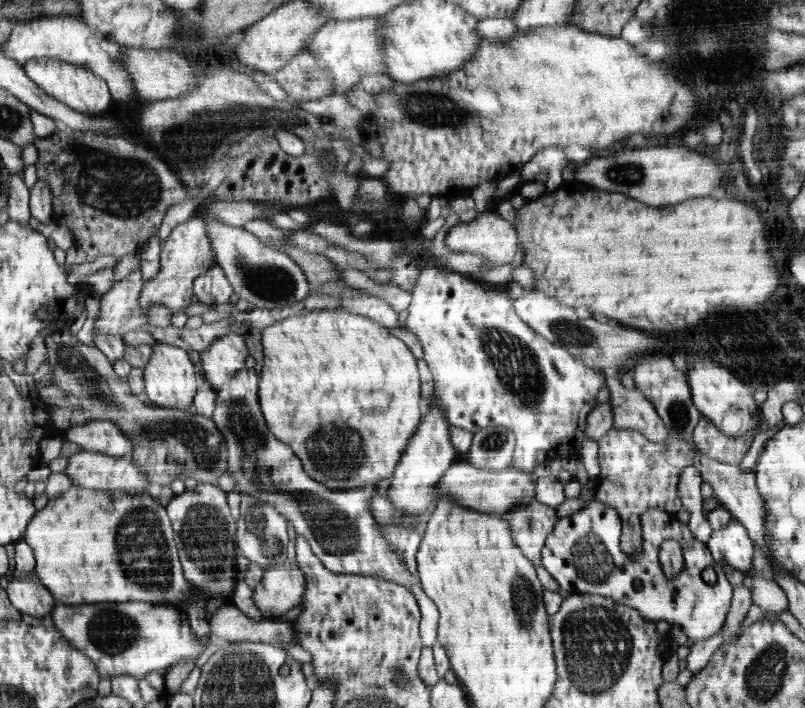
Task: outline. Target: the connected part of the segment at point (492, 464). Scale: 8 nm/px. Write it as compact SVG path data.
M498 425L474 433L466 460L478 469L502 470L513 465L516 437L512 429Z

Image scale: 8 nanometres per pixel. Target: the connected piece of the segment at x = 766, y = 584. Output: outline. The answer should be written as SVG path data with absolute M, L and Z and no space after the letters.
M751 572L753 587L751 591L752 602L766 611L781 612L789 608L786 593L780 588L776 580L766 580L758 576L758 572Z

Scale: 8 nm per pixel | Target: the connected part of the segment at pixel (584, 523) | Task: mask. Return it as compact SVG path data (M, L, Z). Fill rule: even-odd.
M596 497L585 501L586 507L579 512L558 518L540 551L542 566L557 580L560 588L571 593L598 594L638 610L648 621L680 626L688 636L688 641L693 643L704 641L723 628L732 600L732 586L724 576L722 567L714 566L706 544L700 544L692 538L690 548L688 525L678 522L668 511L646 511L640 516L642 546L638 553L630 556L620 548L622 519L618 511ZM668 540L674 540L682 546L684 567L678 575L666 578L658 552L662 542ZM708 566L716 569L715 584L708 584L702 579L702 572ZM654 570L660 572L660 576L634 576L634 572Z

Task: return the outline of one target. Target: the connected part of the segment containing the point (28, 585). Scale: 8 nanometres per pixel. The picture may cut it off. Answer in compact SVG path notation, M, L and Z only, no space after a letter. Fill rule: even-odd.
M12 580L7 586L10 602L24 614L34 617L49 616L57 600L43 584Z

